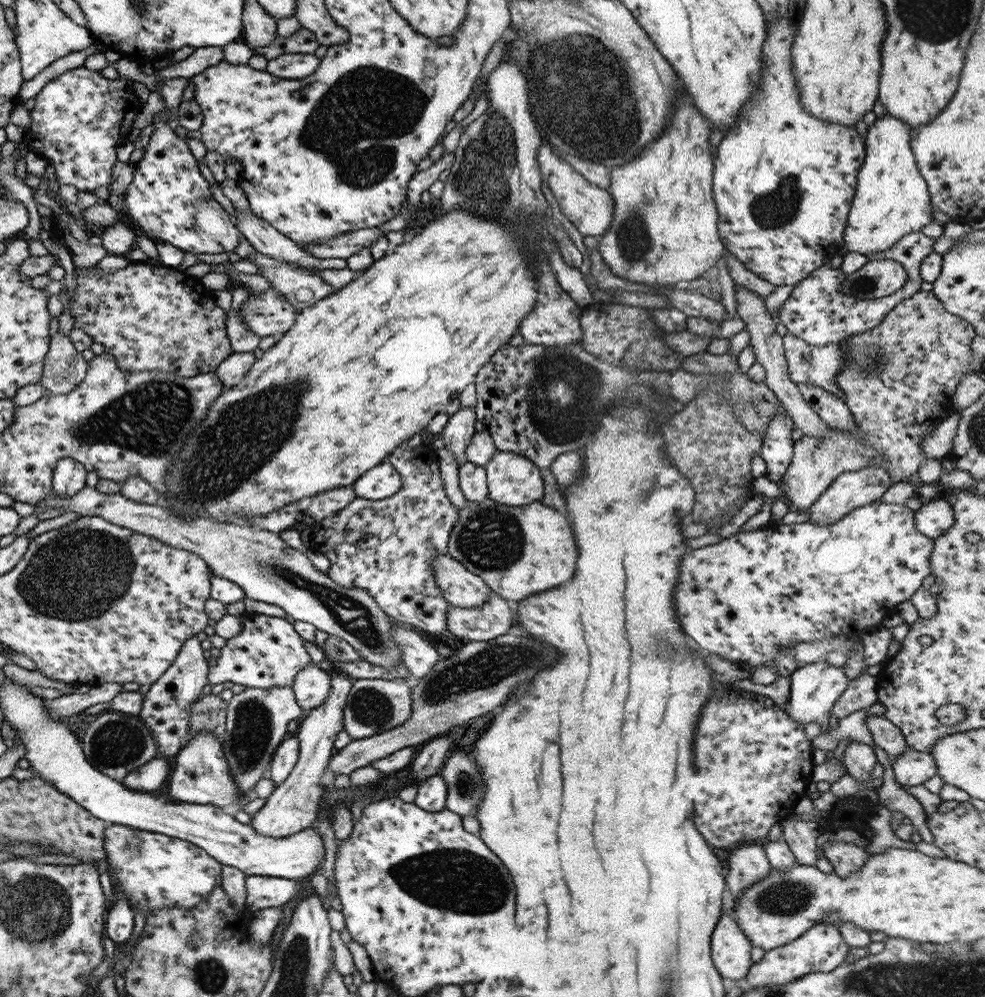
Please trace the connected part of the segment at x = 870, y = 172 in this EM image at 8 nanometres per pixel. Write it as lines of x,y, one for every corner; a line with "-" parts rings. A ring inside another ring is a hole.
886,113
875,118
873,124
866,128
863,136
866,156
855,175
857,185
842,233
843,247
848,252
866,258
884,252
903,236
918,232
931,222
933,210
929,204
927,184
919,174
909,148
911,128

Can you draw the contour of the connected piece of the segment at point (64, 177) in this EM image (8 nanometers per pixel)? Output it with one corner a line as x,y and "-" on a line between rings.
81,65
50,80
33,98
30,123
20,142
29,152
43,156
55,170
57,184
92,192
99,186
111,190
111,168
117,162
115,150
127,142
142,102
133,91
134,80
117,77
109,80
101,73

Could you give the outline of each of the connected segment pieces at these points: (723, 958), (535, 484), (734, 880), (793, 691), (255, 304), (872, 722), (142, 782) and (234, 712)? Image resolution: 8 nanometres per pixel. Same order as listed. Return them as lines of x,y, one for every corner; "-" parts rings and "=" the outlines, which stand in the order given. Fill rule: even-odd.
721,915
711,933
710,954
721,978
743,979
751,966
749,939
734,916
=
497,450
484,466
488,498
503,506
523,506
540,501
543,479
525,456
=
750,841
730,851
727,859
729,870
724,881
731,896
737,899
745,888
753,886
757,880
763,880
769,874
771,866
761,842
=
825,660
815,661
796,667
789,676
789,698
782,712
793,722
804,727
805,724
828,724
830,711
839,695
848,684
847,674
841,667
829,665
=
270,287
259,294
247,292
247,301
239,306
239,318
253,334
280,337
289,330
298,310
277,290
=
866,713
866,728
880,755
888,760
909,749
902,733
881,716
869,716
=
153,757
146,764
129,772
120,783
127,790
135,790
135,792
161,791
168,779
170,770
171,760
=
273,686
269,690
245,687
242,692
231,697
229,703
226,704
225,727
224,733
221,735
220,744
223,756
225,756
229,777
237,786
237,790
241,792
241,796
245,796
248,799
253,797
253,787
257,784
258,780
265,778
270,768
271,757
275,748
288,736
286,731
287,723
302,717
303,713
300,706
296,704
291,687

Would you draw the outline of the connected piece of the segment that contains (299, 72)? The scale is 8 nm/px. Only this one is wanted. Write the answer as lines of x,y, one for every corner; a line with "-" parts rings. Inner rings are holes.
284,54
266,63
266,71
278,79
297,80
309,76
319,65
319,59
313,54

